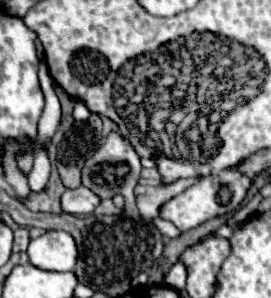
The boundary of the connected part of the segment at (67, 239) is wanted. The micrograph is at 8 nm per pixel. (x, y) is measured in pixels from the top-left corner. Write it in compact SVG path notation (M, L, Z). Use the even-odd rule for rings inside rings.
M50 230L28 244L28 258L40 270L70 272L74 270L78 250L74 238L64 230Z

